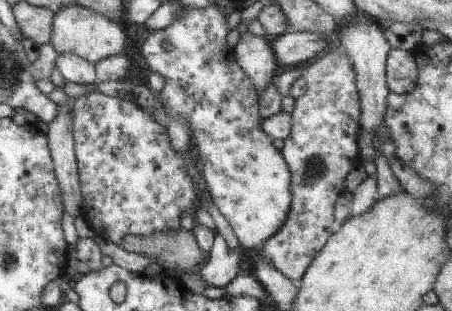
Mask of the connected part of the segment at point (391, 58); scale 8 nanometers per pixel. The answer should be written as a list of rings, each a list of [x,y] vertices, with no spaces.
[[[391,49],[386,59],[386,82],[391,92],[404,94],[417,83],[417,62],[413,52]]]

